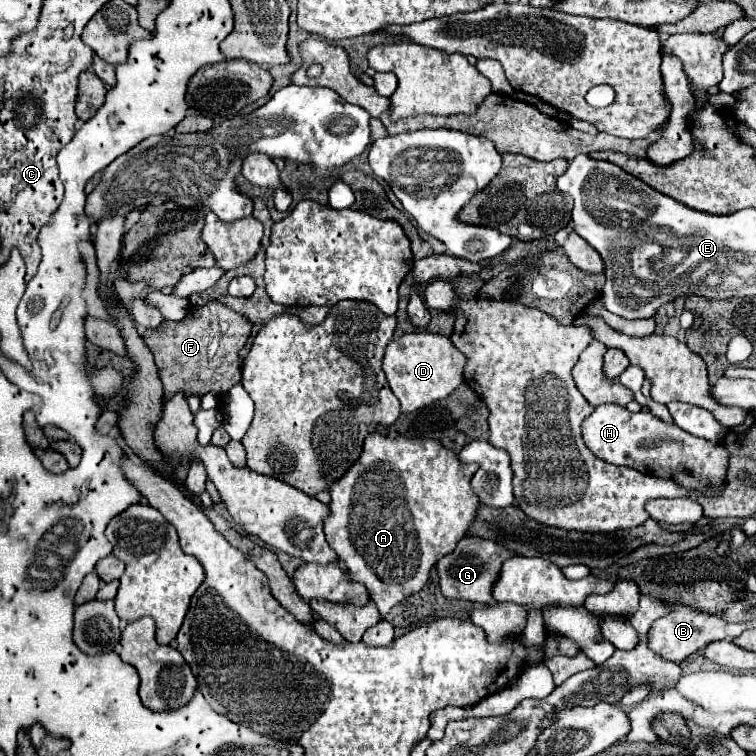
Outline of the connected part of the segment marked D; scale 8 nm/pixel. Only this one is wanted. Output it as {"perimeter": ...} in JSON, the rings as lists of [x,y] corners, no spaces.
{"perimeter":[[[411,332],[391,340],[385,348],[383,370],[387,374],[393,394],[401,402],[401,412],[415,412],[429,406],[435,400],[449,396],[459,384],[463,384],[465,356],[445,334],[433,332]]]}

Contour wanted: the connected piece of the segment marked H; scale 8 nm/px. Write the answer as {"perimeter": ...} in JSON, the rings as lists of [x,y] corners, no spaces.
{"perimeter":[[[601,404],[593,410],[593,414],[589,414],[583,424],[581,424],[581,434],[583,440],[587,444],[587,448],[601,460],[615,464],[615,466],[629,466],[635,468],[643,474],[651,474],[651,476],[669,476],[673,480],[677,480],[679,484],[697,490],[697,488],[705,488],[705,492],[715,492],[717,488],[723,486],[725,482],[725,470],[727,470],[727,460],[729,454],[721,444],[697,438],[685,430],[681,430],[675,424],[667,424],[659,418],[655,418],[651,412],[637,412],[631,414],[627,408],[617,406],[617,404]]]}

